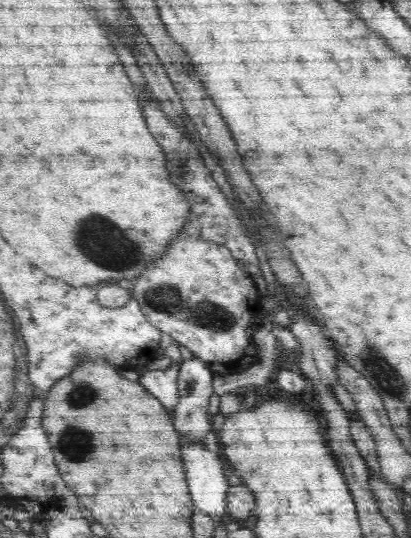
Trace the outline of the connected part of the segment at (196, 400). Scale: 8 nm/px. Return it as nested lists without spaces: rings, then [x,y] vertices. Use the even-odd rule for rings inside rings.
[[[199,358],[184,360],[181,364],[180,381],[178,381],[179,399],[170,413],[172,427],[178,434],[181,445],[201,443],[202,439],[213,430],[209,414],[210,396],[213,394],[213,375],[209,366]]]

